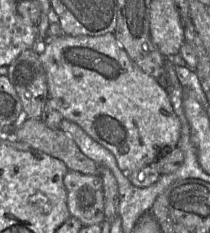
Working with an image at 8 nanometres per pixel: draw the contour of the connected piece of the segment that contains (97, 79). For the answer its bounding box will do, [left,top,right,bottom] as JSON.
[39,33,181,173]

